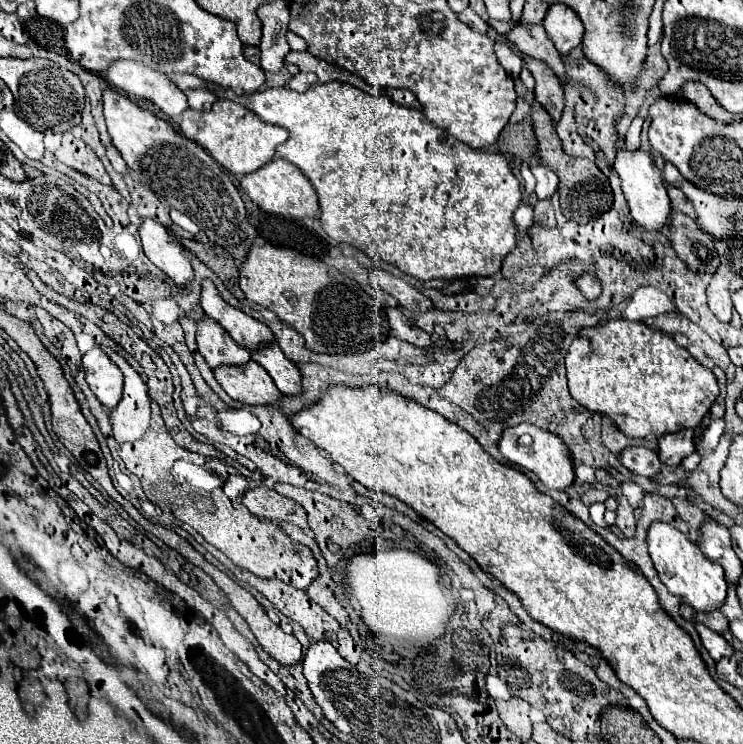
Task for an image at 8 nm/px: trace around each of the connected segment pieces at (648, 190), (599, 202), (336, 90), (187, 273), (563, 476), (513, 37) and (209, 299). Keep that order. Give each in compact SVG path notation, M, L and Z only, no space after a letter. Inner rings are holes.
M615 132L617 138L617 154L615 154L615 162L613 168L621 180L621 190L625 194L625 200L631 208L631 216L635 218L637 224L641 224L645 230L651 232L661 232L667 226L669 220L669 212L671 212L671 202L667 196L667 190L663 186L663 176L661 170L655 166L655 160L651 156L649 150L627 150L625 140Z
M517 78L515 80L515 90L519 96L523 96L529 104L531 104L531 118L533 118L533 130L539 142L539 156L545 162L545 166L549 166L551 170L557 172L559 176L559 198L561 198L561 210L565 214L565 218L577 222L577 224L587 224L593 218L599 218L603 212L607 212L613 204L613 190L609 186L607 176L591 162L591 160L581 160L581 158L573 158L567 156L561 148L561 140L555 132L555 122L549 116L549 112L545 112L545 108L535 100L533 90L525 88L525 84Z
M167 74L169 80L179 86L183 92L189 88L209 88L213 90L219 98L227 98L233 102L243 104L245 108L253 110L261 120L269 122L269 124L277 124L289 130L289 138L287 142L279 144L277 148L277 156L293 162L315 186L317 196L319 196L319 206L321 206L321 228L335 240L335 242L345 242L345 244L353 244L359 250L363 250L365 254L379 256L381 260L397 266L401 272L417 278L417 280L433 280L433 278L443 278L443 280L451 280L451 278L473 278L473 276L493 276L501 270L501 260L515 248L517 244L517 226L513 222L513 212L517 210L517 206L521 204L521 186L519 180L513 176L511 166L507 162L505 156L495 154L495 152L483 152L483 150L475 150L459 140L455 140L451 134L447 134L441 128L435 128L435 124L431 124L427 120L427 116L423 116L423 112L415 110L415 108L407 108L401 104L395 104L393 100L389 100L387 96L379 96L379 94L369 94L363 92L351 84L345 82L327 82L327 84L313 84L309 90L305 90L303 94L293 92L289 88L269 88L265 92L255 92L255 96L237 96L233 92L227 90L219 90L213 88L207 82L199 82L197 76L187 76L187 74Z
M143 218L139 226L139 238L145 256L157 268L161 268L177 286L185 286L193 278L193 268L183 246L157 220Z
M521 424L521 426L515 426L515 428L507 428L503 430L501 434L501 440L499 440L499 452L513 464L519 464L527 470L531 470L533 474L537 474L537 478L547 486L547 488L557 488L557 490L565 490L573 484L575 480L575 474L573 474L573 464L571 464L571 452L569 448L565 446L565 442L547 432L547 430L541 430L537 426L531 426L531 424ZM523 434L529 434L533 438L531 446L523 446L519 444L519 438Z
M519 22L519 26L513 28L505 38L513 44L513 48L517 48L517 50L533 56L533 58L539 58L539 60L547 62L555 70L555 74L561 80L565 80L561 54L553 48L553 42L547 38L543 26Z
M207 278L201 282L201 306L207 316L217 320L231 334L231 338L247 350L275 340L271 330L263 322L259 322L259 320L251 318L249 314L241 312L239 308L233 308L231 304L227 304L219 296L213 282Z

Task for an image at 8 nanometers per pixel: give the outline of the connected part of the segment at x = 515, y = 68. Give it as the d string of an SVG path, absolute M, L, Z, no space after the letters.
M497 42L493 48L495 48L495 54L501 60L503 68L507 70L507 74L511 78L517 78L519 72L521 72L521 68L523 68L523 62L521 62L519 54L509 44L503 44L503 42Z

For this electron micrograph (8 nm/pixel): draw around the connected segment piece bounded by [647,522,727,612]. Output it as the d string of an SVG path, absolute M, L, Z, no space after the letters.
M655 522L649 528L647 544L649 544L651 560L659 572L659 578L671 594L679 596L683 602L691 604L699 612L713 612L723 606L727 596L727 582L721 564L715 564L709 558L705 558L699 546L691 542L683 532L679 532L669 524Z

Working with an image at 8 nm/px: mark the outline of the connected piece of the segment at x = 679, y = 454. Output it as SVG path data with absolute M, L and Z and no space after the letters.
M681 430L673 434L665 434L659 438L657 444L657 456L663 464L669 466L679 466L683 458L695 452L693 444L693 430Z

